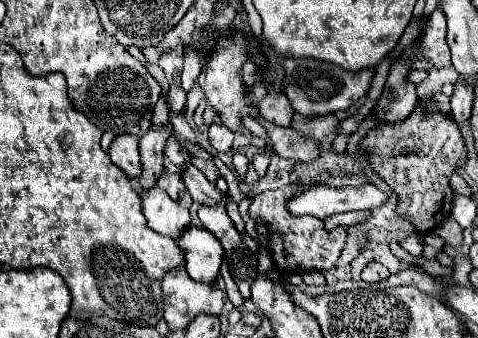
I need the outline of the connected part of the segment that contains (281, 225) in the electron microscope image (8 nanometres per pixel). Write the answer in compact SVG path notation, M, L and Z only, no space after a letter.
M291 183L283 189L275 191L263 191L259 193L251 207L249 213L255 221L265 221L271 227L271 237L269 237L269 247L273 253L273 259L277 263L279 271L309 271L309 269L331 269L343 249L345 243L345 227L335 227L333 231L325 231L323 221L317 217L293 217L287 209L285 203L293 196L293 193L301 191L303 187L299 183Z

